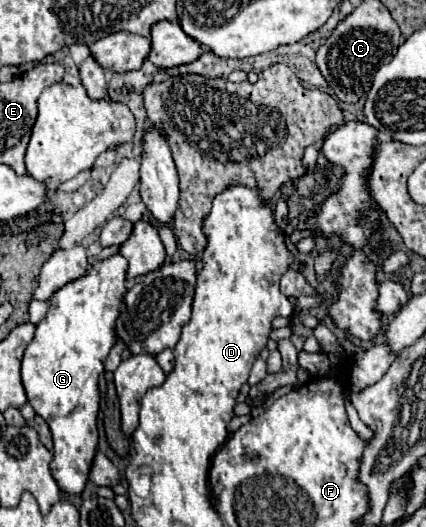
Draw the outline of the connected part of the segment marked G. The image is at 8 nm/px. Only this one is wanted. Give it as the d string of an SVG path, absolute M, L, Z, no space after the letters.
M112 254L104 258L102 262L90 264L88 272L60 290L52 294L48 300L50 310L46 318L36 326L34 338L28 344L22 360L22 382L28 396L28 402L32 404L34 412L42 416L54 438L54 460L50 464L52 474L62 490L68 494L80 494L84 490L84 484L88 480L88 470L92 464L92 458L96 454L98 446L98 428L96 428L96 416L98 416L98 376L104 372L104 360L110 352L110 348L116 344L116 320L120 312L124 310L124 294L128 292L128 260L120 254Z

